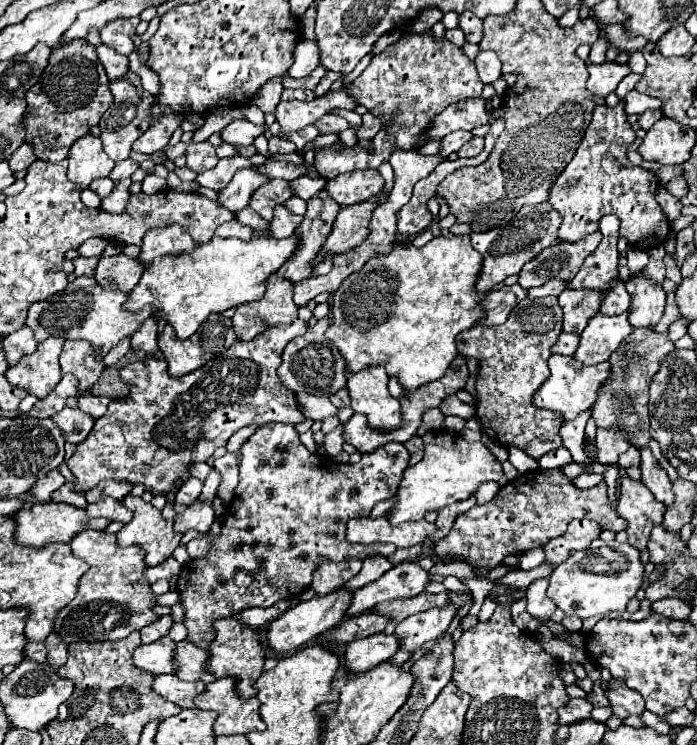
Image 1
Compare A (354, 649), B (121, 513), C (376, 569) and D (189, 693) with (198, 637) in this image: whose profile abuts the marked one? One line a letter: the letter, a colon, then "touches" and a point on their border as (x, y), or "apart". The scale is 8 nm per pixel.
A: apart
B: apart
C: touches (375, 553)
D: apart

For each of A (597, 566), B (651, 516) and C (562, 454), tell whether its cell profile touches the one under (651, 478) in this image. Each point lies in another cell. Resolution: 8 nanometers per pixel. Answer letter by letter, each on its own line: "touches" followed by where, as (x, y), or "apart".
A: apart
B: touches (652, 494)
C: apart

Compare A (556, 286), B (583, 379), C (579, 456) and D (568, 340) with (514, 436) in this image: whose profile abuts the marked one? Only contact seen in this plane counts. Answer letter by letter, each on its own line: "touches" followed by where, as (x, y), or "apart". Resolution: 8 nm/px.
A: touches (542, 297)
B: touches (540, 387)
C: touches (559, 434)
D: touches (556, 342)

